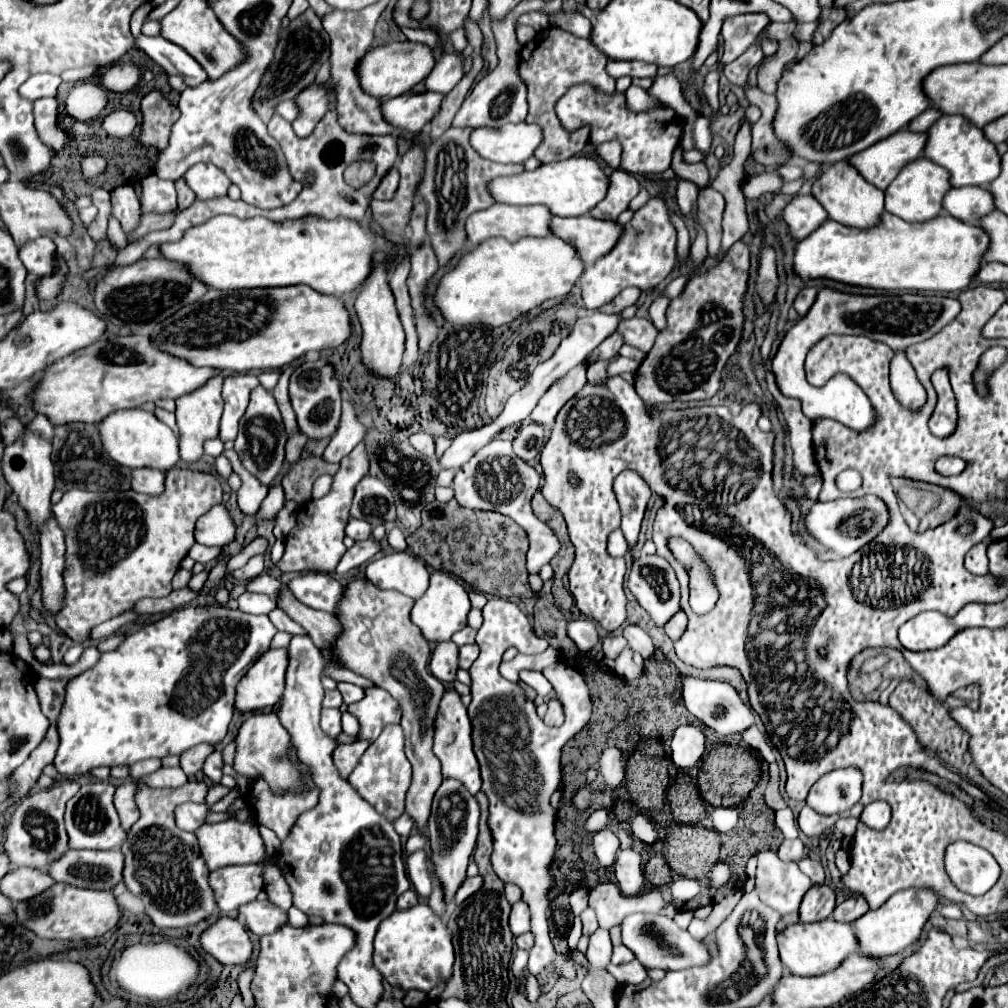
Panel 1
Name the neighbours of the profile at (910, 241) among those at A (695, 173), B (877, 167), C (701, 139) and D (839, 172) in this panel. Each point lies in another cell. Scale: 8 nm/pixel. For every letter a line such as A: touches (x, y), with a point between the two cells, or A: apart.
A: apart
B: apart
C: apart
D: touches (856, 226)

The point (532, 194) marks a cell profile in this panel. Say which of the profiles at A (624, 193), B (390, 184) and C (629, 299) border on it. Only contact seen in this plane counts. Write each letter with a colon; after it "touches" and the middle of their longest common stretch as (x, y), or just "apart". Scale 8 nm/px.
A: touches (604, 196)
B: apart
C: apart

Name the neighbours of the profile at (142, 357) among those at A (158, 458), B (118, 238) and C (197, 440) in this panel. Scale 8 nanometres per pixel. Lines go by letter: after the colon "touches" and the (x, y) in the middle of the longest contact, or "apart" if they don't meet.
A: touches (118, 410)
B: apart
C: touches (200, 386)

